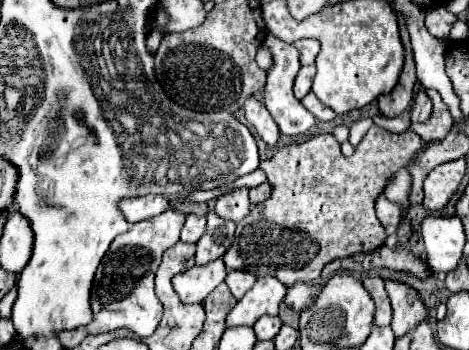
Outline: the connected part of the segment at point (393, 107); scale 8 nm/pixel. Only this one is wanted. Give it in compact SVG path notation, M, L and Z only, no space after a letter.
M400 18L400 34L402 34L402 42L406 46L406 62L404 62L404 70L400 74L400 80L396 84L396 88L390 94L384 94L378 98L378 110L382 116L386 118L394 118L398 114L402 114L410 100L412 100L412 86L416 82L416 68L414 68L414 60L412 60L412 48L410 48L410 38L408 32L402 24Z

